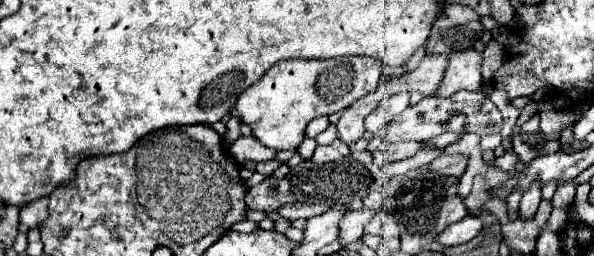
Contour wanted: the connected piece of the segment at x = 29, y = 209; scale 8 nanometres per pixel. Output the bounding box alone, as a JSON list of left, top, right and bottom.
[20,197,46,227]

